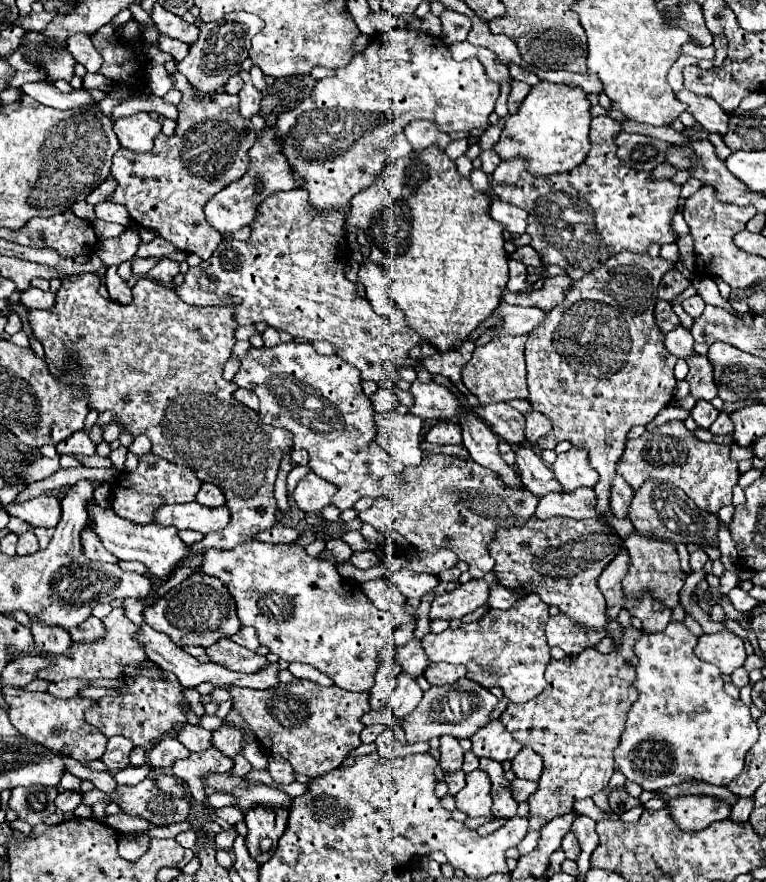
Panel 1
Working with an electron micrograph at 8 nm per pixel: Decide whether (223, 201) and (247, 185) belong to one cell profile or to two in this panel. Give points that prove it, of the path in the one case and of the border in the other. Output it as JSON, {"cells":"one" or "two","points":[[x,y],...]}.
{"cells":"one","points":[[233,190]]}

